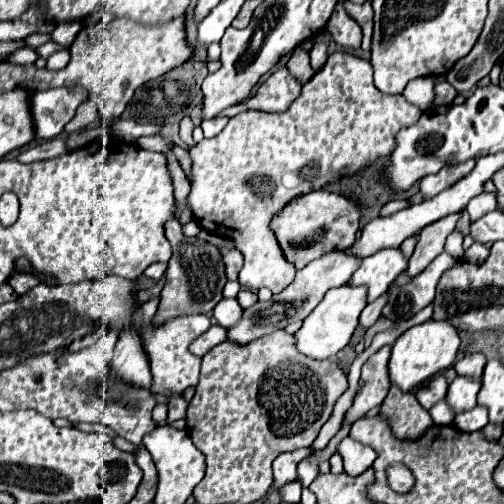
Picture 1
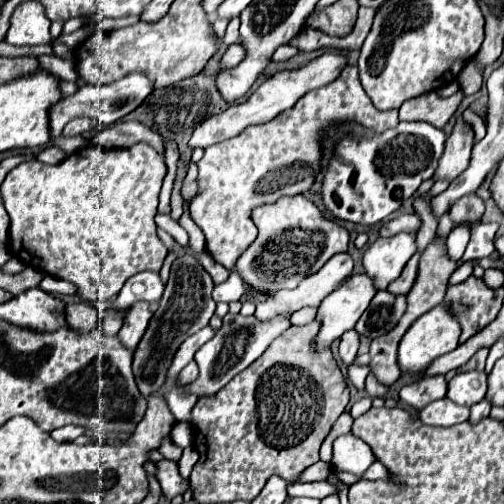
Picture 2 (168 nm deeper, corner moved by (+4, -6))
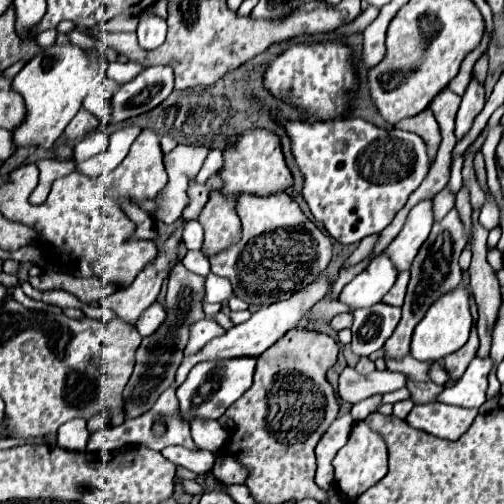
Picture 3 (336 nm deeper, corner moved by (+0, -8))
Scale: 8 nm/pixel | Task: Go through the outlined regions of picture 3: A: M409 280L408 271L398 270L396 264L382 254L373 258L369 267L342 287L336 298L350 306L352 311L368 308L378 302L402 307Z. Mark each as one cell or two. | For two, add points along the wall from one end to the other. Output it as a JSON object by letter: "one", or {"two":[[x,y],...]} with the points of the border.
{"A":{"two":[[399,270],[395,282],[380,298],[381,301]]}}

